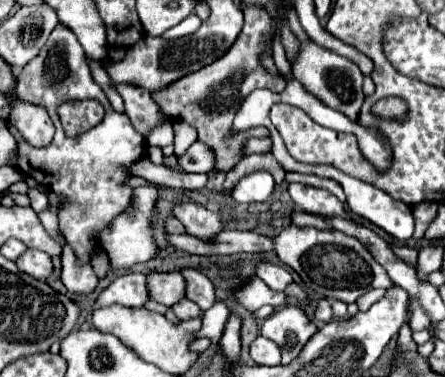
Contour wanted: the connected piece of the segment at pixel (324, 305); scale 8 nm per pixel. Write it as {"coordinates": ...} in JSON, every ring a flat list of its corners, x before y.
{"coordinates":[[324,298,320,300,315,310,315,318,324,322,330,322,333,317,333,312,329,301]]}

